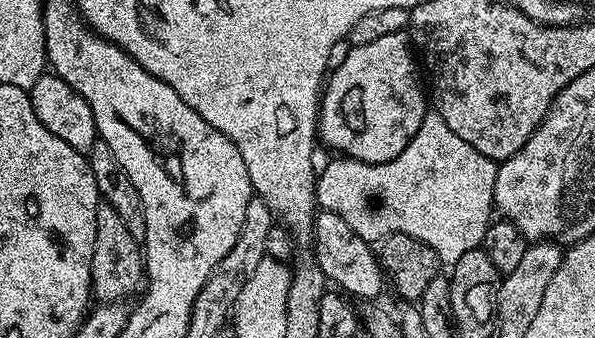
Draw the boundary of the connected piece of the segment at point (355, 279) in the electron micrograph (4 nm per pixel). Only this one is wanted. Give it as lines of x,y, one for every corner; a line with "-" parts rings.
320,211
315,217
314,244
314,263
318,264
320,270
327,275
328,281
336,289
342,290
348,297
360,296
361,299
367,300
363,302
374,301
371,300
374,296
382,294
385,272
381,267
376,249
368,240
361,238
361,234
354,232
349,222
345,222
345,218
332,212

